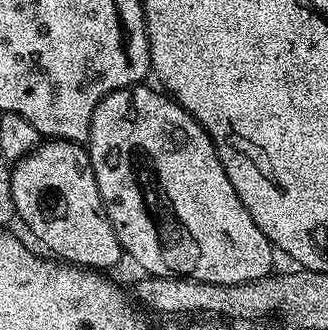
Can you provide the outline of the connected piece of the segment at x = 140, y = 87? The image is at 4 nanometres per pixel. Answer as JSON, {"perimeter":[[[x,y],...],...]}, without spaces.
{"perimeter":[[[138,84],[105,95],[95,108],[89,125],[87,143],[89,163],[93,166],[95,180],[99,184],[99,196],[105,205],[111,228],[115,228],[115,236],[121,244],[122,251],[139,269],[145,270],[141,272],[155,278],[194,278],[211,284],[243,284],[270,277],[271,271],[274,269],[272,266],[275,247],[272,242],[267,240],[267,236],[259,228],[259,224],[255,224],[255,220],[251,220],[251,212],[247,212],[243,200],[239,200],[239,196],[219,160],[219,152],[215,148],[211,136],[180,104],[173,101],[170,95],[160,89],[157,90],[152,90],[149,84]]]}

